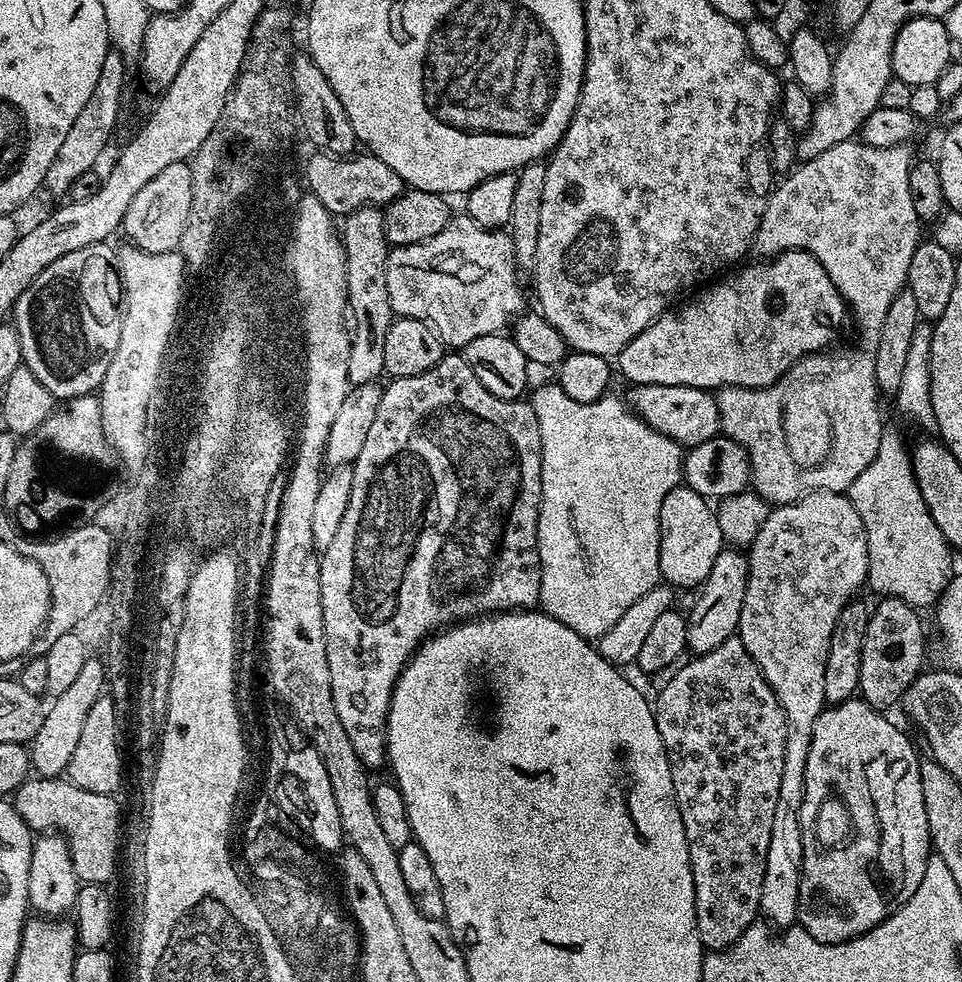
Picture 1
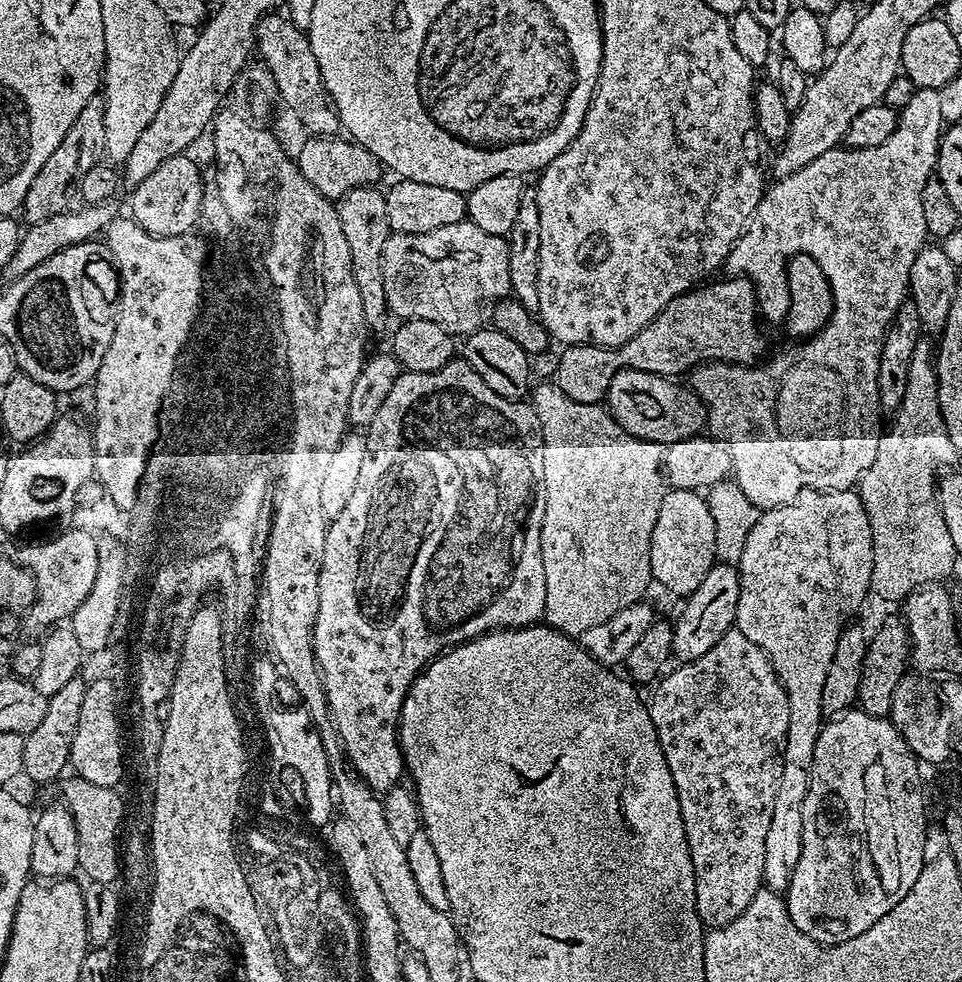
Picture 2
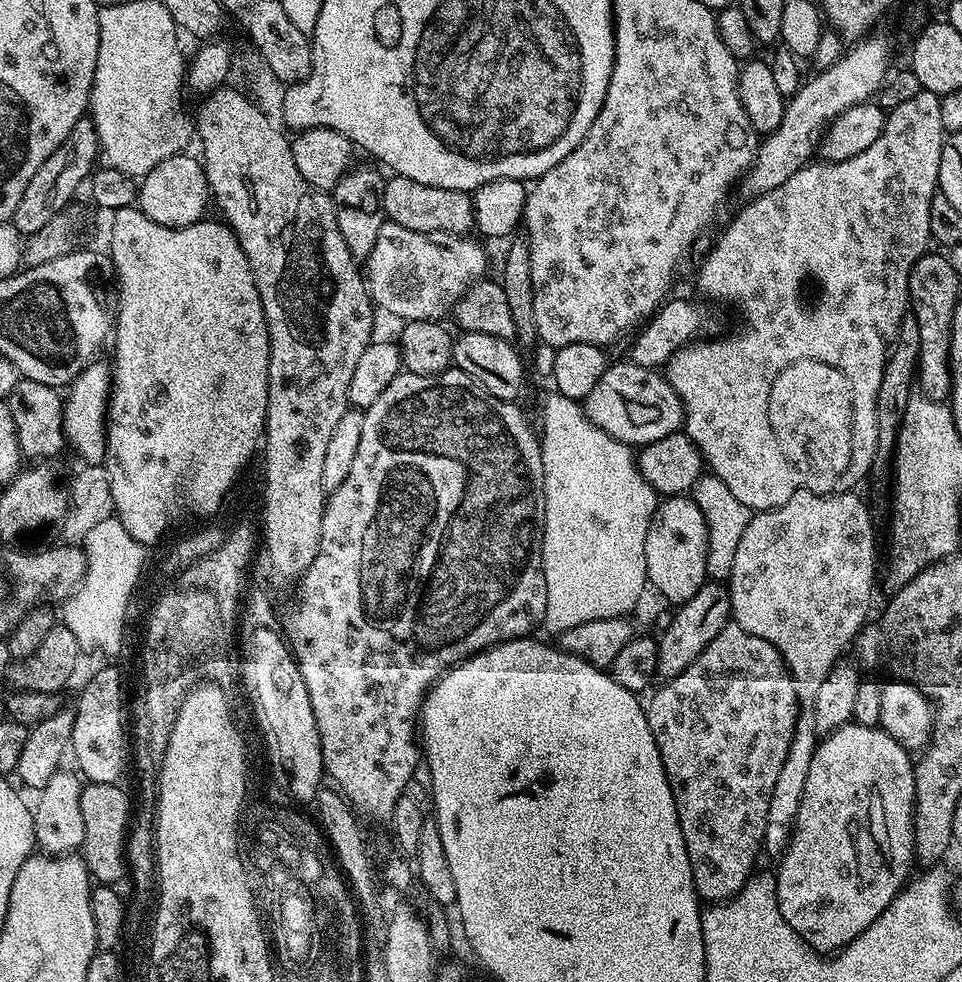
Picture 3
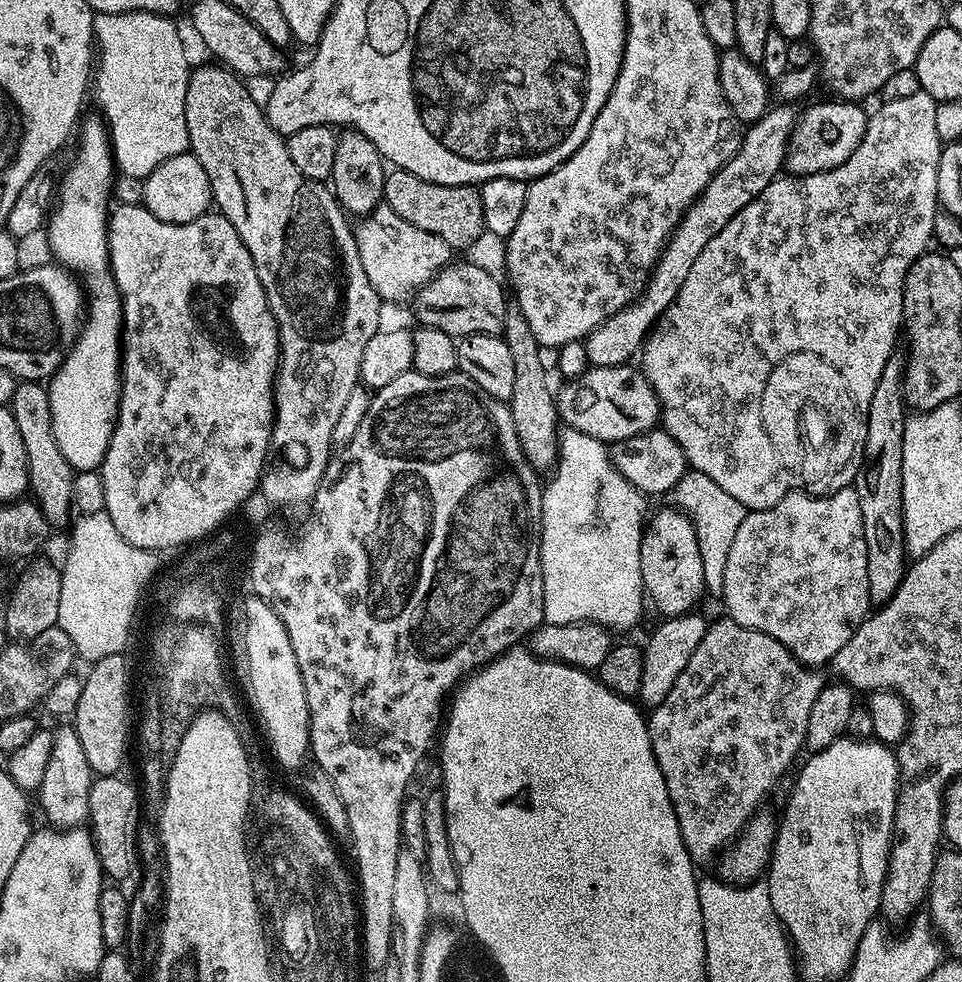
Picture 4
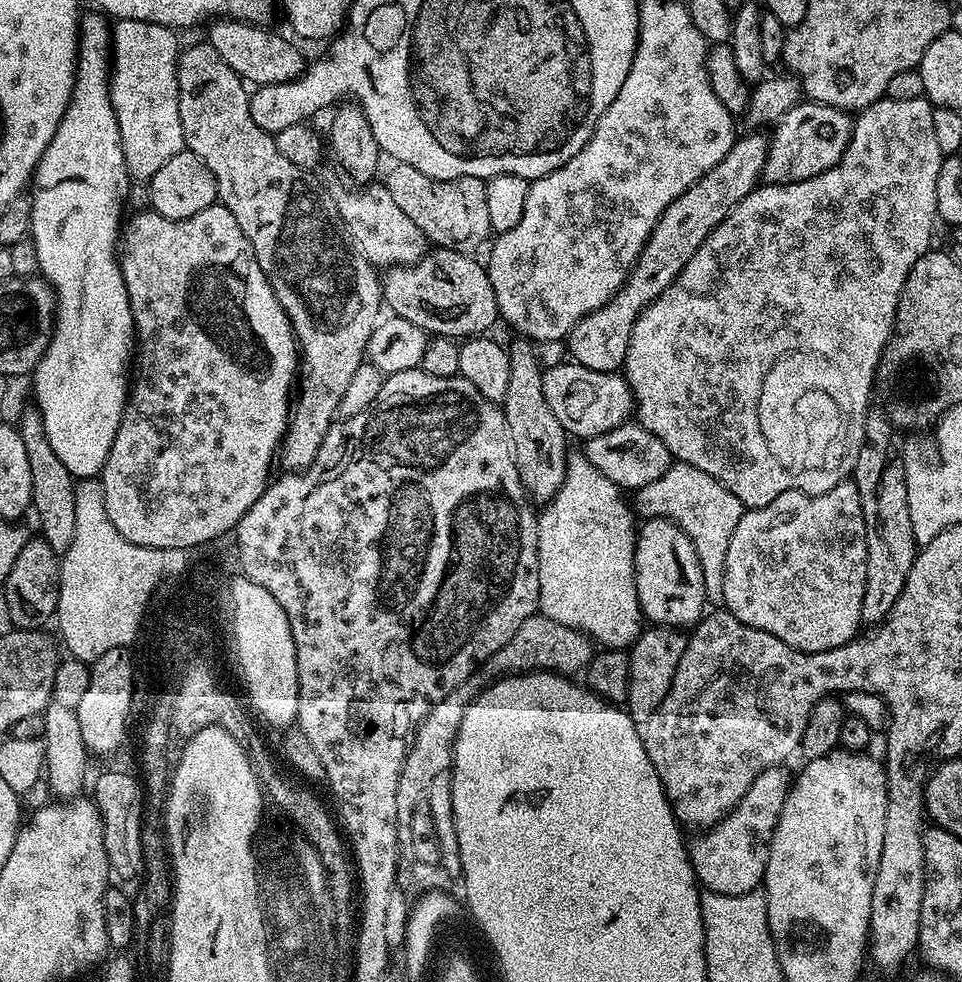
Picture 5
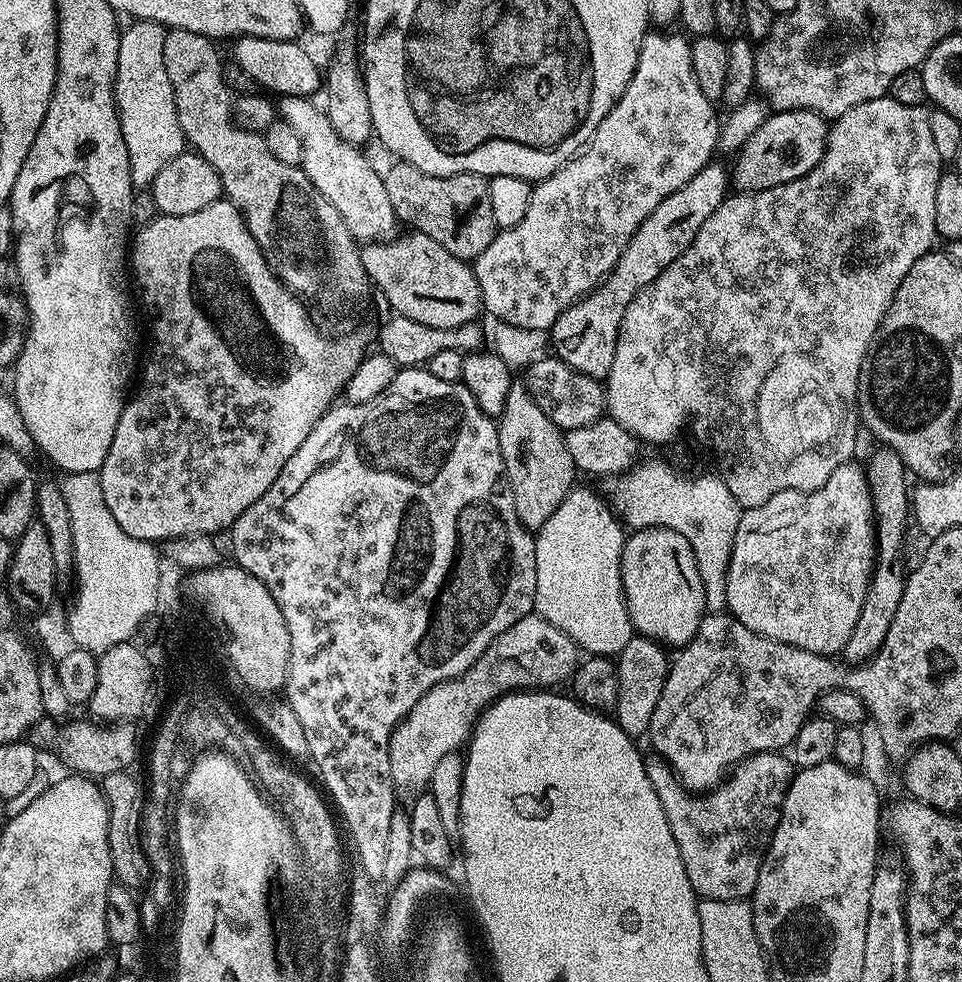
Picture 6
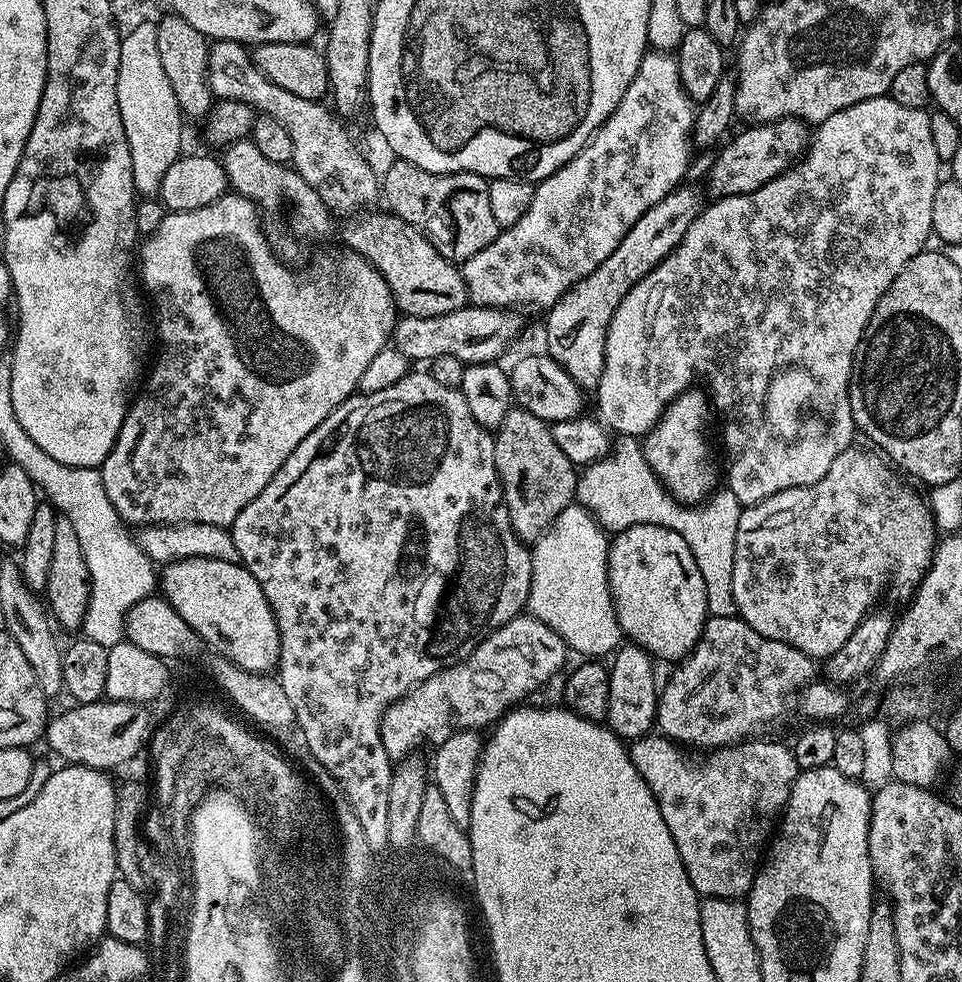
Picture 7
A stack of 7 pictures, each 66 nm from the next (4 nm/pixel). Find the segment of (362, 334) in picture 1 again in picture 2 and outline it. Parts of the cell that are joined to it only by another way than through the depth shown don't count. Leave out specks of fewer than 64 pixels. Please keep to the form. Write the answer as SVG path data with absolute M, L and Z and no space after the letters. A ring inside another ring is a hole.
M376 186L355 188L340 197L336 212L342 222L342 234L346 234L346 243L350 245L350 262L354 282L358 284L358 294L362 296L362 310L365 321L372 322L383 312L389 311L386 302L386 290L382 278L382 250L390 235L386 218L386 198L384 192Z

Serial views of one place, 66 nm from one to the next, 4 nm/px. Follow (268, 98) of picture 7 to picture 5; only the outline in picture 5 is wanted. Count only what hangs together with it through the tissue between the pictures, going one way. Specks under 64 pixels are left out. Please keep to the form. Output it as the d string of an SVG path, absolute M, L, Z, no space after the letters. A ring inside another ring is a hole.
M373 182L361 187L356 192L335 193L336 209L342 218L348 238L353 248L366 258L369 264L380 270L387 270L406 264L417 264L429 251L430 241L402 214L398 206L394 206L394 198L390 198L390 190L383 183Z

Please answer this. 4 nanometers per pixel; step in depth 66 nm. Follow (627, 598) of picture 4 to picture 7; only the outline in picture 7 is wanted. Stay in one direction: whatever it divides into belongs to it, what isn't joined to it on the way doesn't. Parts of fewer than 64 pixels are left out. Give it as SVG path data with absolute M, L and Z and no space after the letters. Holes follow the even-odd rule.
M575 502L535 541L527 611L546 622L580 658L611 657L622 643L620 623L608 585L609 533Z

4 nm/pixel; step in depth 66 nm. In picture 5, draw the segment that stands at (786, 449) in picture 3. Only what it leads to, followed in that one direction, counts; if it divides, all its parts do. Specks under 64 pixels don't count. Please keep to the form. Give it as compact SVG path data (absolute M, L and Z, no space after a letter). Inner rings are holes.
M919 96L913 100L890 100L881 98L875 100L869 108L861 108L855 117L852 126L852 137L846 146L846 150L842 154L842 158L830 170L826 170L822 174L818 174L809 180L802 182L794 182L793 184L780 184L780 234L778 234L778 206L772 206L772 198L776 196L778 190L770 190L770 184L761 183L754 191L742 198L742 202L738 202L728 211L728 217L722 221L716 228L713 228L711 234L706 238L706 242L702 242L702 246L698 246L698 250L694 254L694 258L690 258L690 262L686 262L684 269L678 274L678 278L674 278L674 282L660 295L652 304L647 304L640 311L640 317L634 322L634 330L630 334L630 346L626 350L626 358L622 375L627 380L630 390L632 391L632 399L634 401L634 416L640 425L646 430L650 430L650 434L654 434L658 438L662 438L662 442L666 446L666 450L670 450L670 454L682 464L690 466L698 466L698 470L706 470L706 474L710 474L710 478L714 478L718 482L722 482L722 486L726 486L726 490L730 490L730 494L734 494L734 498L738 498L738 502L744 504L745 509L751 510L761 508L770 502L774 502L774 498L778 498L778 494L783 492L805 492L807 496L821 496L826 494L826 490L834 490L834 486L838 486L842 482L834 482L834 478L818 478L814 476L814 458L822 458L820 454L820 446L818 442L814 442L814 434L810 432L810 416L812 416L812 388L824 388L826 380L838 380L834 386L846 386L852 390L852 394L856 394L856 406L862 406L862 402L870 402L874 396L874 381L876 378L876 367L880 365L880 356L884 352L884 348L888 345L888 339L892 336L892 327L896 321L896 307L900 301L900 295L904 289L906 278L910 274L910 270L914 266L914 262L918 258L922 258L933 247L932 244L932 227L938 224L936 214L936 183L938 182L938 174L940 167L944 161L944 156L938 150L938 138L934 135L934 114L932 113L934 105L924 96Z

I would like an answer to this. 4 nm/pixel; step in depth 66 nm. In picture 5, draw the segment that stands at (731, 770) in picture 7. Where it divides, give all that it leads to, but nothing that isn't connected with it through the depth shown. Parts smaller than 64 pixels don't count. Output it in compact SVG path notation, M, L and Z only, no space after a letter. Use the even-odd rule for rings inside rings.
M783 767L767 768L754 778L750 790L738 801L732 811L707 829L696 841L687 845L688 857L701 889L718 894L746 894L763 885L770 842L788 797L790 776Z

